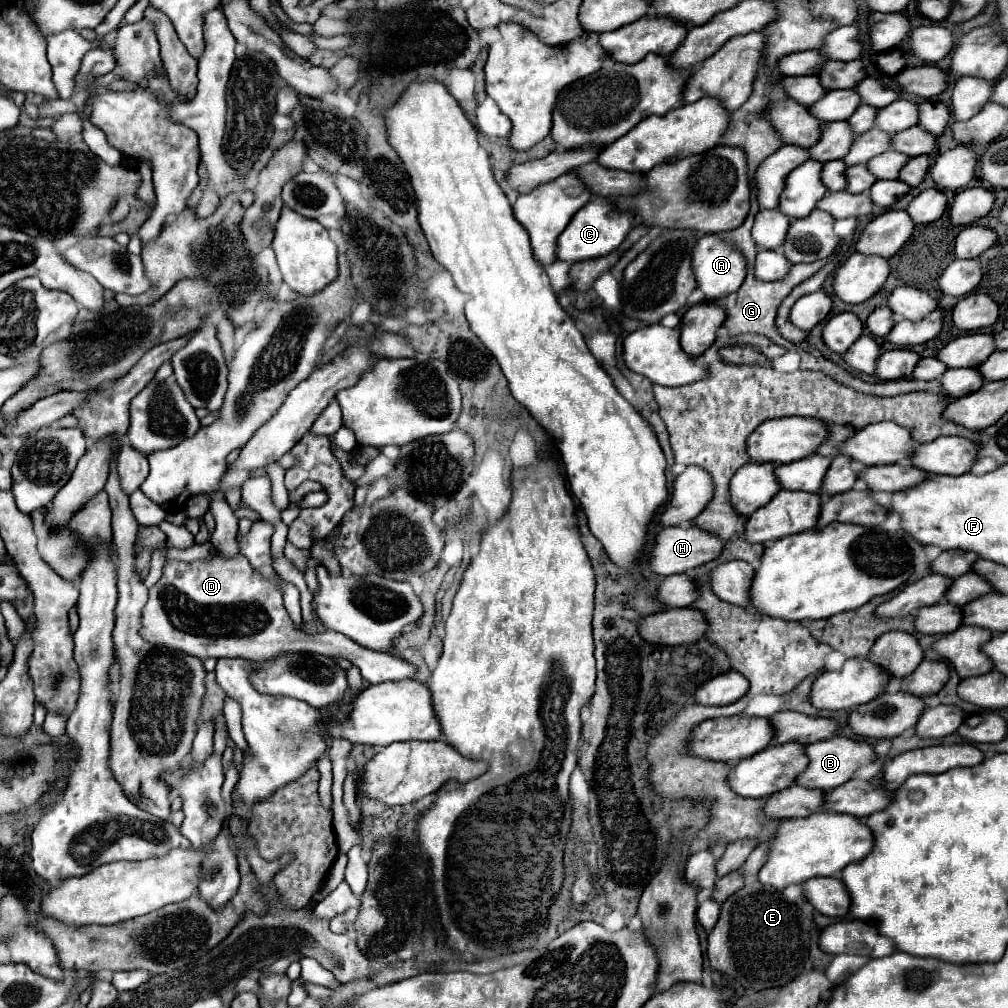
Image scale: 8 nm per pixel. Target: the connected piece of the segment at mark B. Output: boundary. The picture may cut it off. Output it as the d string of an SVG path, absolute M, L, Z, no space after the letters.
M832 737L832 739L826 739L826 741L816 741L812 745L806 747L806 755L810 759L810 765L808 769L798 775L796 783L802 785L802 787L810 787L810 789L820 789L820 791L828 791L828 789L836 789L840 785L844 785L846 781L852 779L852 775L872 763L874 759L878 759L874 747L866 741L856 741L856 739L850 739L850 737Z

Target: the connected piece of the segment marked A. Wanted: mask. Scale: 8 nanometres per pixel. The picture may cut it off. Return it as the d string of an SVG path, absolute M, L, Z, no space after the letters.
M706 233L702 239L698 239L692 251L692 269L696 273L698 289L704 293L708 301L716 301L728 293L738 291L746 277L746 261L742 253L736 249L736 245L728 245L728 241L712 233Z

